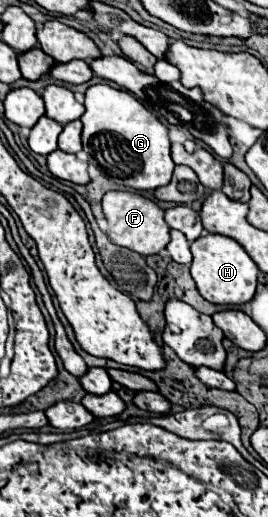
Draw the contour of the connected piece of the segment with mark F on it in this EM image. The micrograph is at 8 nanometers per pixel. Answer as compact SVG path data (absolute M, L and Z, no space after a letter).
M109 190L105 192L103 200L103 214L109 222L109 238L123 248L131 248L143 256L157 254L163 250L169 242L169 226L163 220L163 210L149 198L137 194L137 192L127 192L127 190Z

